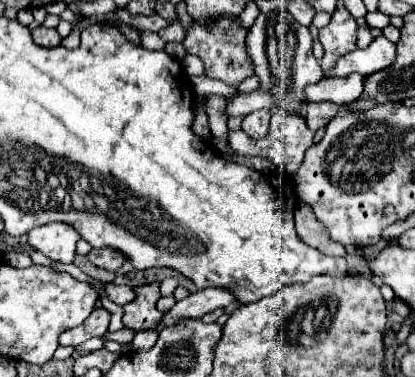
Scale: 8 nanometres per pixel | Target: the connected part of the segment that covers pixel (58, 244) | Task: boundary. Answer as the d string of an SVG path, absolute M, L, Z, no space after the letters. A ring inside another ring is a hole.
M47 223L35 227L27 233L27 237L33 249L61 263L73 261L75 245L79 241L79 233L73 227L67 227L67 223Z

